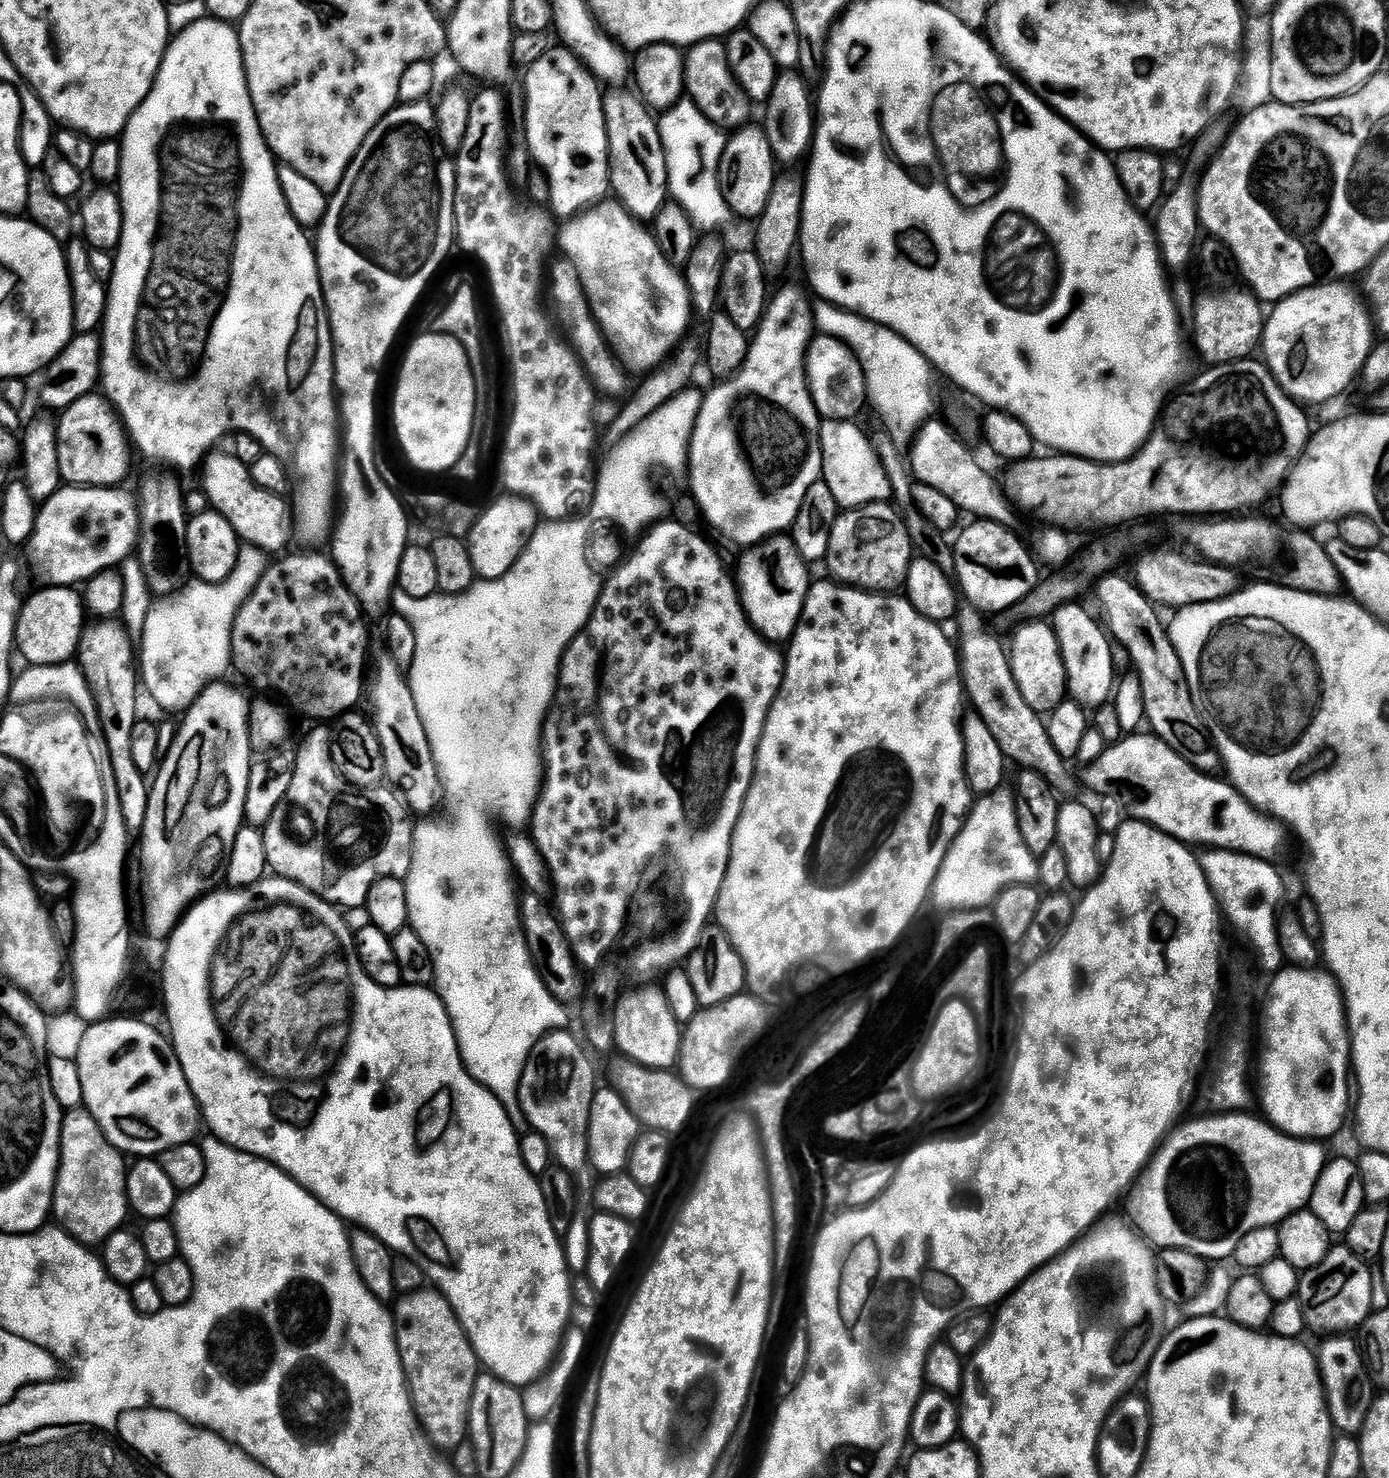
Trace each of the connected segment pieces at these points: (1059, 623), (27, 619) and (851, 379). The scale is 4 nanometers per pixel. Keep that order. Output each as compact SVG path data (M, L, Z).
M1080 602L1064 604L1050 617L1052 629L1056 631L1060 643L1062 662L1066 666L1068 696L1086 710L1095 710L1109 703L1113 699L1118 679L1116 664L1112 661L1113 641L1101 621L1097 620Z
M44 586L41 592L23 601L20 614L16 617L15 651L28 659L35 667L51 668L69 663L80 645L80 635L86 627L86 605L75 587Z
M817 335L808 345L806 361L808 373L808 389L821 421L857 419L863 408L868 404L866 378L858 358L840 340L833 336Z

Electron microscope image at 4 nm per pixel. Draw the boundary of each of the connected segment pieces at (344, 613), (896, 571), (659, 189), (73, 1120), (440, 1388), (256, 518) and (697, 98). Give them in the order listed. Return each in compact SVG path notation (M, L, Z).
M285 555L283 558L280 558L280 559L285 558L285 560L280 560L277 562L277 564L275 561L275 563L273 563L271 566L269 566L268 569L266 569L266 571L264 572L264 576L258 582L258 586L256 587L256 589L252 591L251 598L247 600L246 603L244 603L244 605L242 605L242 607L238 610L238 614L236 615L236 621L234 622L234 630L232 631L231 667L233 669L237 668L237 670L240 671L241 674L244 675L245 678L248 679L249 682L252 683L253 686L257 688L258 691L260 691L260 694L272 694L268 692L277 692L277 694L281 696L281 698L279 697L279 699L283 701L283 703L287 705L289 709L291 709L290 707L292 707L294 711L301 712L302 715L309 716L310 719L316 720L312 722L332 722L332 721L335 721L337 718L343 716L345 712L353 711L353 709L357 707L356 703L359 702L360 695L362 695L363 692L365 695L365 692L366 692L366 676L364 680L364 659L366 659L367 656L369 659L370 648L368 652L368 628L366 625L364 625L363 618L360 617L360 611L362 612L362 605L360 601L357 600L355 596L353 596L351 588L349 588L348 585L345 584L344 577L341 576L340 574L340 569L336 567L335 563L333 563L333 561L329 559L327 555L324 555L325 557L324 556L288 556L287 557L287 556L288 555Z
M891 503L867 504L861 508L841 511L830 534L830 546L826 557L827 575L833 581L863 588L865 592L891 593L905 583L914 559L908 528L902 522L896 524L871 524L868 520L897 519L898 512Z
M612 92L604 96L610 188L630 215L641 222L651 222L670 196L666 154L653 113L639 95L629 92Z
M81 1106L77 1108L67 1109L63 1113L61 1122L60 1122L60 1168L56 1171L56 1189L52 1195L52 1212L54 1213L54 1220L59 1227L63 1228L69 1236L79 1240L81 1244L85 1246L100 1246L103 1245L105 1240L110 1238L110 1234L121 1231L125 1227L124 1219L127 1216L130 1216L130 1209L128 1206L128 1191L126 1190L126 1182L128 1181L128 1170L129 1165L126 1161L125 1153L119 1152L114 1145L108 1141L106 1134L98 1126L98 1122L94 1117L90 1115L88 1109Z
M425 1286L416 1292L405 1292L399 1299L394 1307L396 1345L400 1351L404 1376L408 1380L408 1393L412 1395L415 1419L437 1449L456 1448L470 1432L468 1417L472 1410L472 1398L476 1394L476 1382L482 1375L482 1365L455 1310L442 1293Z
M212 450L203 457L204 492L215 511L220 512L234 526L245 545L261 548L266 554L283 553L290 544L290 508L284 505L284 496L257 488L247 463L243 464L228 452Z
M719 39L704 40L693 44L684 56L684 87L687 99L694 101L698 110L709 122L721 130L739 130L749 123L753 101L738 86L734 74L728 68L728 49Z

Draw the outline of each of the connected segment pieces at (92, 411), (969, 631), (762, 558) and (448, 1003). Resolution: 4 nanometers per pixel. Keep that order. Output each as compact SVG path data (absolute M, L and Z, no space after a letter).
M103 395L78 398L59 413L56 424L56 445L60 479L69 485L107 488L123 485L128 476L130 440L116 411Z
M964 606L959 609L958 621L964 627L964 641L958 644L958 671L962 677L962 683L967 699L971 702L971 707L990 726L990 734L994 734L994 739L998 741L998 746L1002 746L1002 754L1005 761L1021 764L1021 769L1036 772L1042 778L1046 778L1056 789L1057 793L1072 792L1076 784L1072 781L1072 776L1068 773L1065 757L1054 750L1054 742L1050 742L1047 723L1042 719L1041 713L1030 710L1026 706L1026 698L1022 698L1022 690L1018 690L1018 682L1014 682L1012 673L1012 661L1007 647L1000 645L1000 640L996 636L991 636L988 632L980 632L983 617L977 609L971 606Z
M788 534L769 536L761 544L751 545L745 552L748 553L741 558L734 580L748 621L769 642L791 641L808 597L809 561L802 558L798 546Z
M573 519L570 520L550 520L541 523L536 529L536 533L532 535L532 541L524 547L524 553L518 558L518 562L514 562L514 566L506 574L502 574L502 578L497 580L480 580L472 585L467 592L458 594L457 596L445 596L443 594L437 594L430 598L422 598L421 600L415 600L406 595L401 595L399 599L395 601L395 611L408 619L410 626L414 632L414 654L410 661L410 671L407 673L408 685L412 687L412 693L414 694L414 706L418 710L418 718L422 720L422 726L426 732L426 738L428 739L430 750L432 751L432 758L436 763L437 776L440 779L440 789L442 793L442 806L444 802L444 816L440 816L437 820L428 820L432 818L424 818L424 820L415 825L412 834L412 861L410 862L410 870L407 877L404 880L406 886L406 902L408 903L408 923L414 931L418 934L418 938L422 938L422 942L426 942L426 950L430 954L432 959L432 965L434 966L434 991L440 1000L444 1003L444 1009L448 1012L448 1017L452 1023L452 1028L456 1032L456 1041L460 1047L460 1056L464 1059L464 1065L470 1075L482 1085L483 1088L488 1088L491 1092L498 1097L504 1104L504 1109L508 1112L508 1117L511 1118L512 1123L520 1126L525 1123L524 1111L520 1105L520 1079L524 1073L524 1067L526 1062L530 1058L530 1054L534 1050L534 1046L537 1044L543 1036L548 1035L549 1032L554 1032L565 1027L564 1024L568 1020L569 1009L560 1001L555 1000L550 994L550 990L546 990L546 986L542 982L542 978L536 973L536 967L532 961L532 955L530 950L526 946L526 938L524 937L524 931L520 925L520 906L518 903L518 895L516 896L516 888L518 889L517 881L514 879L514 869L509 861L508 853L505 845L500 844L500 840L496 837L496 828L492 825L492 816L524 816L524 818L531 817L532 813L536 810L536 801L540 799L540 789L542 787L542 737L544 734L544 722L548 718L548 712L552 708L552 699L556 696L556 682L560 678L560 661L564 658L564 652L572 645L572 640L577 636L579 632L584 631L588 626L588 620L592 617L592 611L596 609L596 600L600 596L602 591L602 580L594 570L590 570L589 563L586 562L586 546L589 541L584 539L584 524L576 524Z

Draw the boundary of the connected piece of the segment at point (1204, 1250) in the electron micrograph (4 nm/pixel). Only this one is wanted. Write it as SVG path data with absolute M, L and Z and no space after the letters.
M1248 1114L1212 1115L1216 1116L1208 1116L1205 1120L1192 1120L1189 1124L1182 1125L1183 1123L1181 1123L1179 1126L1173 1127L1163 1143L1153 1153L1152 1159L1148 1161L1144 1171L1140 1173L1127 1200L1129 1199L1128 1212L1132 1215L1133 1220L1131 1220L1131 1223L1134 1225L1135 1231L1147 1239L1149 1245L1155 1246L1160 1250L1165 1248L1186 1250L1194 1253L1195 1256L1199 1256L1205 1262L1224 1262L1224 1259L1227 1261L1232 1257L1238 1242L1242 1242L1243 1236L1250 1234L1250 1230L1271 1228L1279 1225L1280 1221L1287 1220L1290 1214L1309 1207L1314 1194L1314 1186L1318 1182L1326 1163L1326 1155L1324 1156L1324 1148L1320 1145L1323 1143L1313 1142L1308 1138L1290 1136L1286 1132L1281 1132L1279 1128L1273 1126L1267 1119L1261 1118L1259 1115L1257 1115L1258 1117L1244 1116Z

